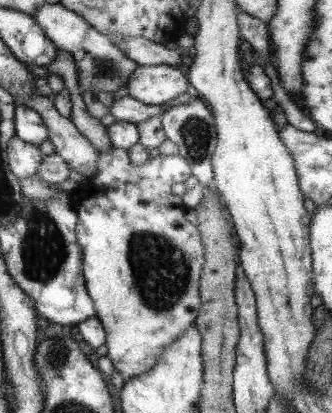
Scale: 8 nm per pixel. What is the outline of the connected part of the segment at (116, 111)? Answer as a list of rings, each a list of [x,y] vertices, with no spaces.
[[[126,95],[116,102],[112,101],[111,114],[118,121],[129,122],[138,126],[141,122],[146,122],[153,116],[161,115],[166,111],[163,105],[147,105],[133,96]]]

